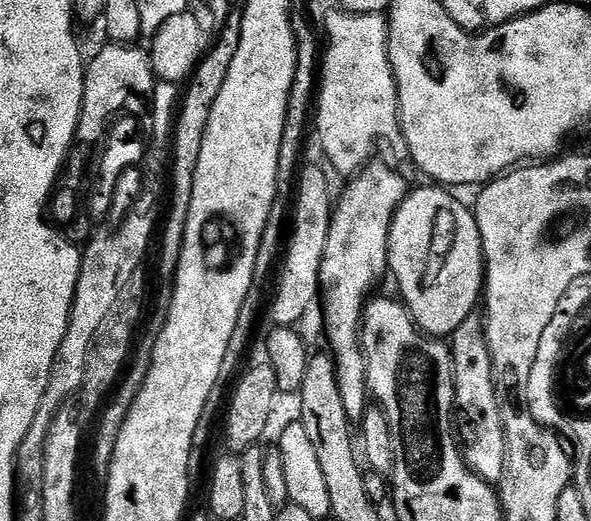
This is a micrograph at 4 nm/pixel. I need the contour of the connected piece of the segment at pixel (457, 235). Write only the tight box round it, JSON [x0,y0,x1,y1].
[387,186,485,338]

